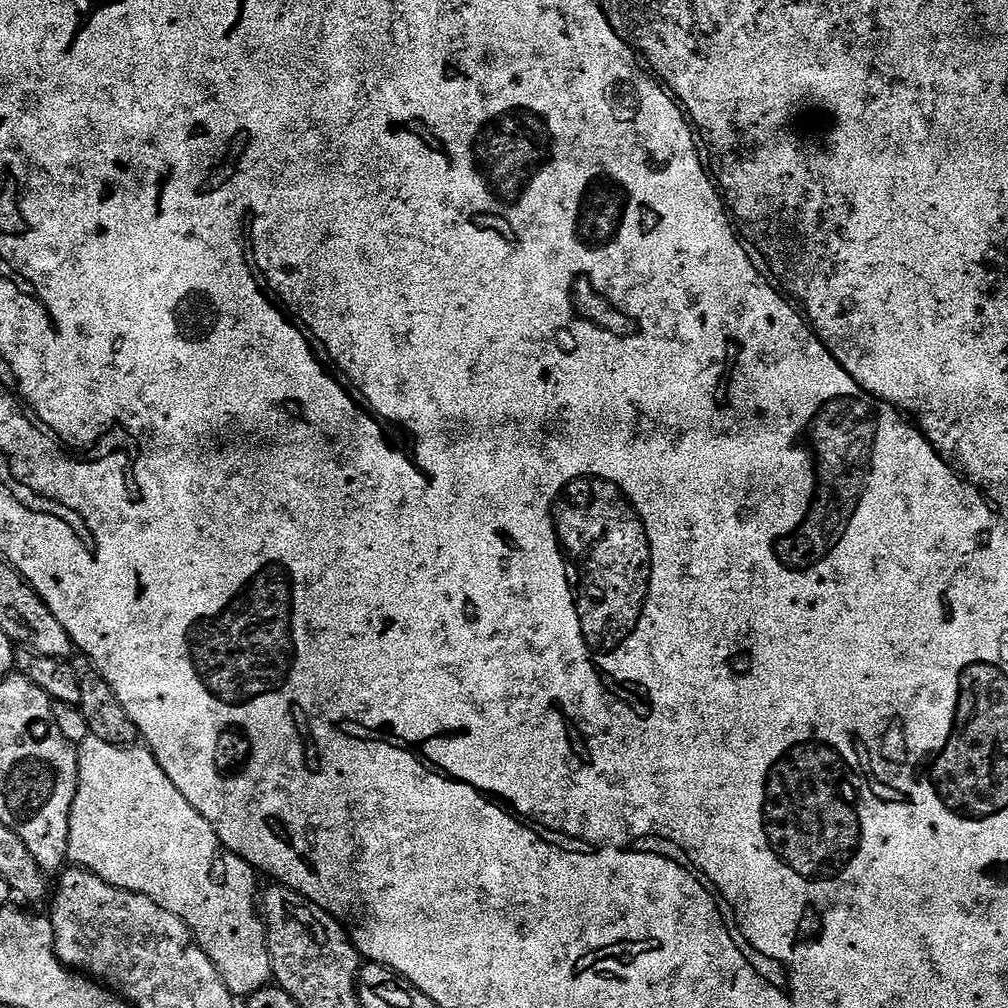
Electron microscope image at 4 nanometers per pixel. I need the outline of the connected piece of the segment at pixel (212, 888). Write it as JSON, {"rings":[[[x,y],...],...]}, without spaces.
{"rings":[[[89,734],[86,742],[82,742],[78,746],[76,757],[78,758],[78,790],[74,794],[74,806],[70,810],[69,861],[73,865],[85,868],[86,871],[102,877],[106,882],[110,882],[110,886],[131,892],[141,892],[146,894],[146,898],[154,898],[154,902],[158,902],[158,906],[162,906],[162,910],[170,910],[170,914],[174,914],[182,922],[186,922],[186,926],[200,943],[202,950],[212,959],[214,966],[220,971],[220,977],[226,982],[233,997],[247,998],[259,988],[265,987],[273,979],[272,959],[268,953],[268,934],[261,913],[258,911],[258,888],[256,892],[258,873],[256,869],[242,858],[235,856],[229,848],[224,847],[214,826],[210,826],[210,822],[206,822],[206,818],[202,818],[202,814],[198,814],[198,810],[194,810],[194,806],[190,806],[190,802],[186,802],[186,798],[182,798],[182,794],[178,794],[178,786],[174,786],[174,782],[170,782],[170,778],[166,778],[162,766],[158,766],[158,762],[152,757],[152,753],[148,751],[147,747],[119,748],[110,742],[102,742],[96,736]]]}

